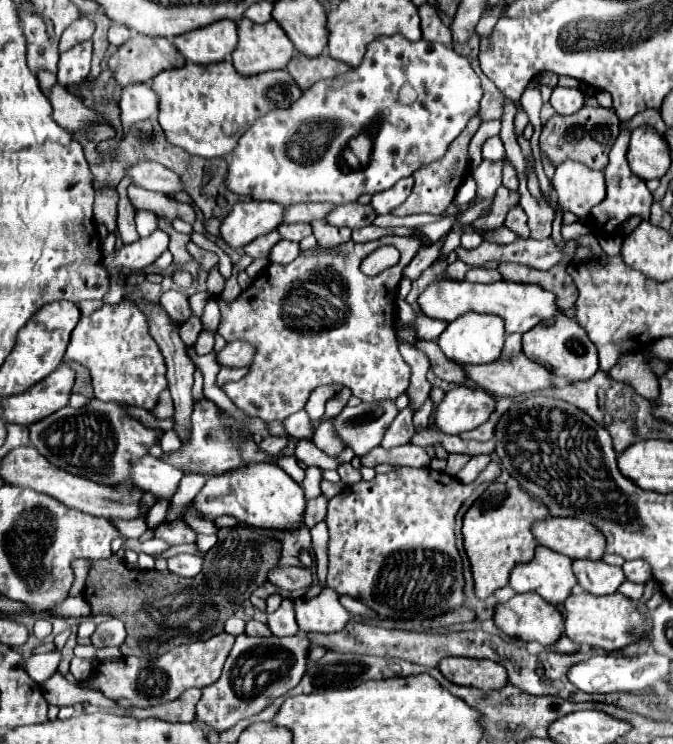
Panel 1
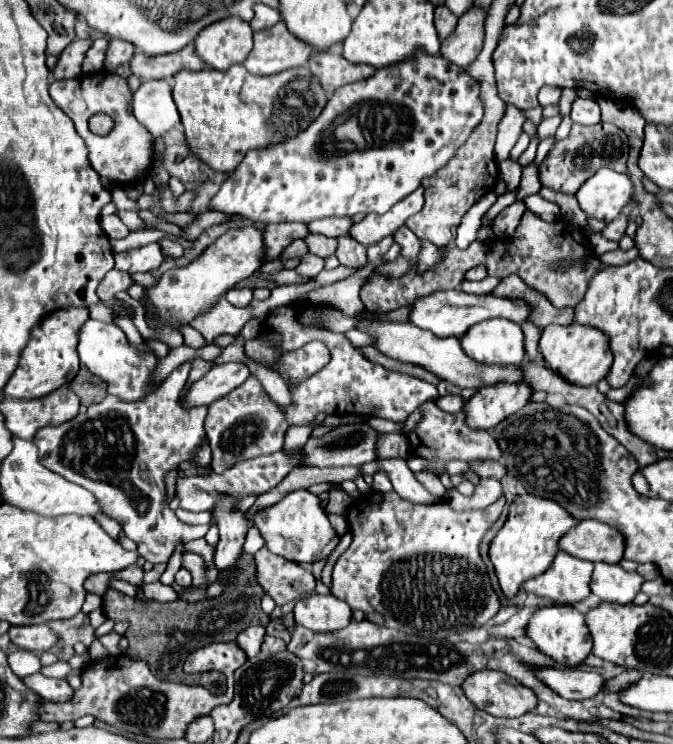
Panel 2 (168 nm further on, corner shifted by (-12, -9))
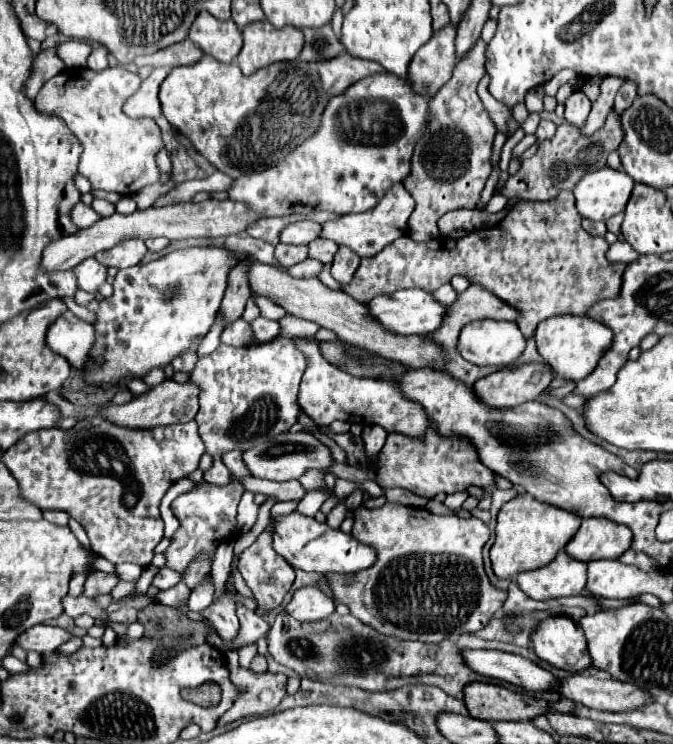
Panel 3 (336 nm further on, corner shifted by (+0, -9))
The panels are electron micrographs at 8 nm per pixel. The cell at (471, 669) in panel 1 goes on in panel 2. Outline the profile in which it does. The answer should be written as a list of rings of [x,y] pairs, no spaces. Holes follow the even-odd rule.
[[[496,670],[470,674],[462,684],[462,690],[470,702],[492,716],[518,718],[538,706],[538,698],[530,688]]]

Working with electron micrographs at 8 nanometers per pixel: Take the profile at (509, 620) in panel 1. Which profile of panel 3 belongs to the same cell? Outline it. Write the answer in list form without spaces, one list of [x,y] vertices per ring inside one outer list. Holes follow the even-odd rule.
[[[548,616],[530,634],[532,648],[540,660],[562,670],[586,670],[590,654],[580,626],[566,616]]]

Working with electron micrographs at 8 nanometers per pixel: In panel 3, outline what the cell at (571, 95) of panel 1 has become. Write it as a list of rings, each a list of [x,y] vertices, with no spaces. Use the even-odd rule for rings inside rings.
[[[576,90],[568,100],[566,100],[566,120],[578,128],[582,128],[586,124],[586,118],[590,114],[590,100]]]

